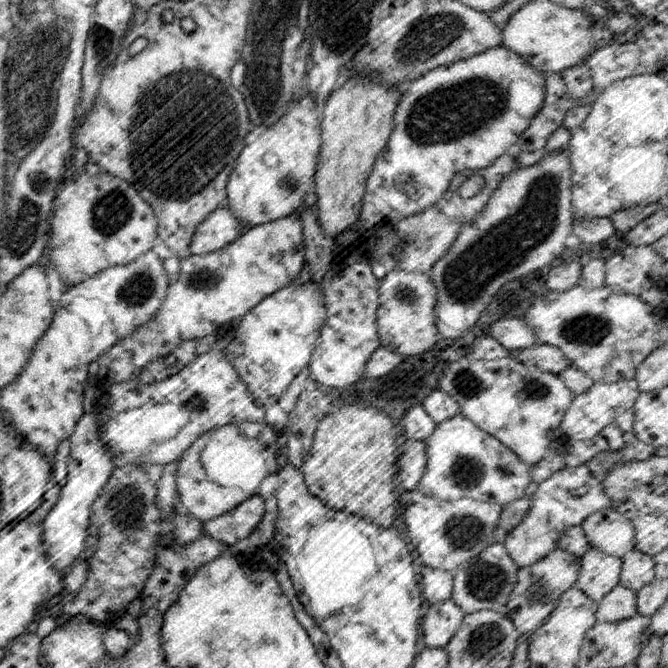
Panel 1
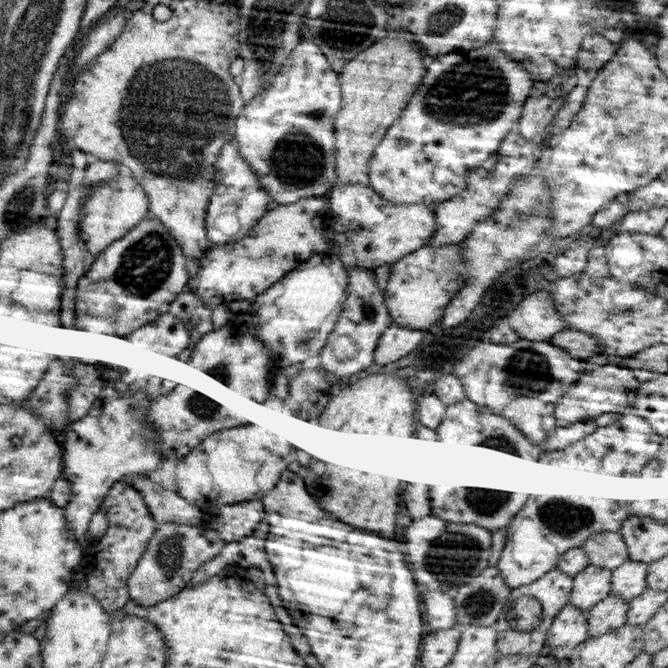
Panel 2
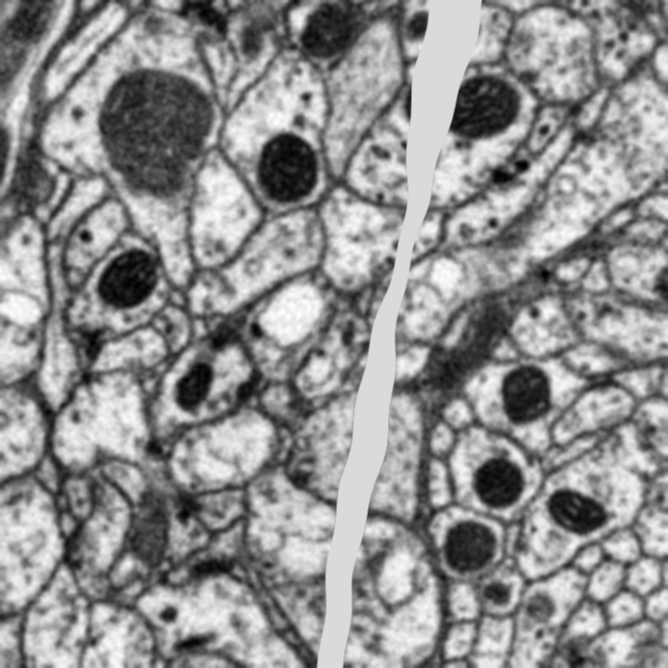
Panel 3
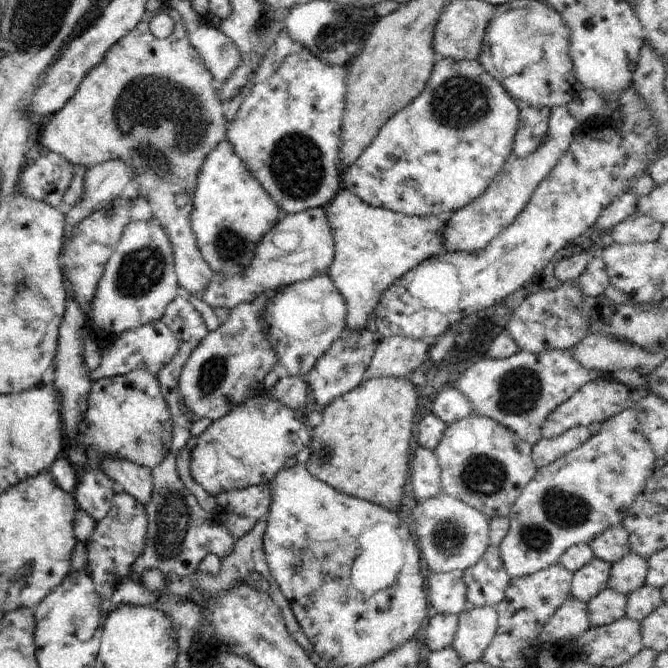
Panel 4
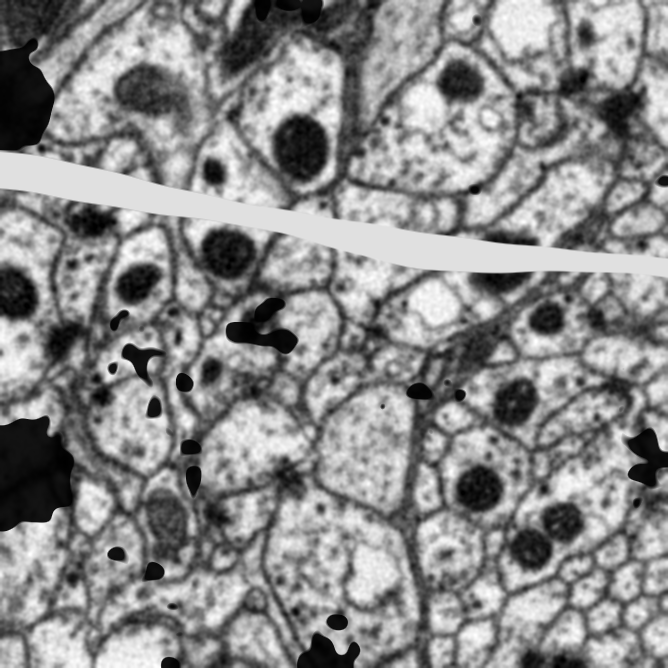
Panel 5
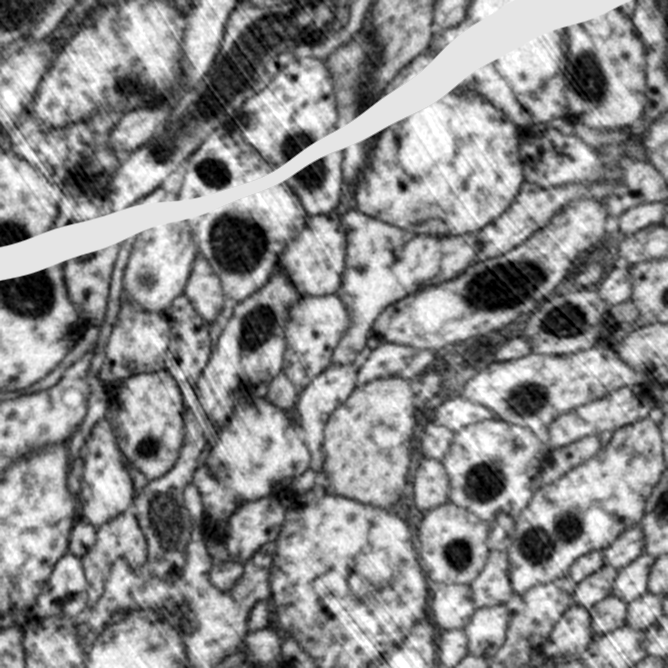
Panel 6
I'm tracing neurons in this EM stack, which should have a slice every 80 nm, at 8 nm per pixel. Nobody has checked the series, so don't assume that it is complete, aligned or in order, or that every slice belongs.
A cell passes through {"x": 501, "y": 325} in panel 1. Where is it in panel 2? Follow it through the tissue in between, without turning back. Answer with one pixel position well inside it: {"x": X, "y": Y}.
{"x": 536, "y": 320}

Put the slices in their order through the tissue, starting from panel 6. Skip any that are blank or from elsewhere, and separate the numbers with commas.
6, 5, 4, 3, 2, 1

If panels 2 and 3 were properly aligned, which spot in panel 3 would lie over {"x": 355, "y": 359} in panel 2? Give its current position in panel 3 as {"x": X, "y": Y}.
{"x": 333, "y": 378}

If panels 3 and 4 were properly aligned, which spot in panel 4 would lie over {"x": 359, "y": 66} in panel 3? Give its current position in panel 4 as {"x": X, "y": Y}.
{"x": 377, "y": 67}

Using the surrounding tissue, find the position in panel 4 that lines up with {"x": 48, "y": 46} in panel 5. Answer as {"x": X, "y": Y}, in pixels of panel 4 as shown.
{"x": 46, "y": 62}

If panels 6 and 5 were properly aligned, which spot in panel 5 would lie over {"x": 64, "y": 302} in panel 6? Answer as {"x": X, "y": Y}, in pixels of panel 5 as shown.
{"x": 46, "y": 309}

